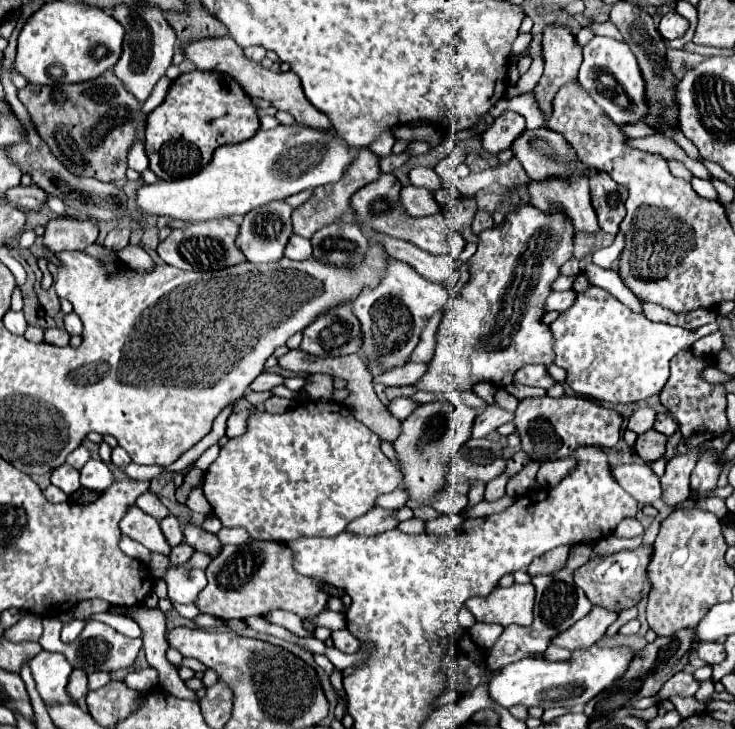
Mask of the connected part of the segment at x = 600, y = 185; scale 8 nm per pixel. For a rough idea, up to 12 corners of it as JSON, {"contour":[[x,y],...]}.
{"contour":[[599,172],[589,176],[599,228],[617,234],[627,188]]}

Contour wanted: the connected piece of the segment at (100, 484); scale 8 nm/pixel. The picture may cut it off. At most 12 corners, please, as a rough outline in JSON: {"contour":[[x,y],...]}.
{"contour":[[89,460],[80,470],[85,488],[104,491],[113,474],[103,460]]}

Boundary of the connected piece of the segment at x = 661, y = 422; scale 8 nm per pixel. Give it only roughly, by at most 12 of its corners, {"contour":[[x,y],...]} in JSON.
{"contour":[[659,412],[655,418],[657,432],[671,436],[677,430],[677,422]]}

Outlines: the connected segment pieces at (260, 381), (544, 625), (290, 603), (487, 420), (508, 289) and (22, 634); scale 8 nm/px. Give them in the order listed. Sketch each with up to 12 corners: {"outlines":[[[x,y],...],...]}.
{"outlines":[[[263,372],[251,390],[263,392],[281,386],[285,378],[281,374]],[[567,568],[535,576],[535,622],[507,626],[487,652],[503,668],[545,652],[593,608]],[[283,542],[223,546],[199,610],[221,620],[323,612]],[[491,404],[473,422],[473,438],[485,438],[513,414]],[[565,212],[479,232],[419,390],[511,384],[555,360],[545,300]],[[25,614],[3,636],[11,642],[39,642],[41,618]]]}

